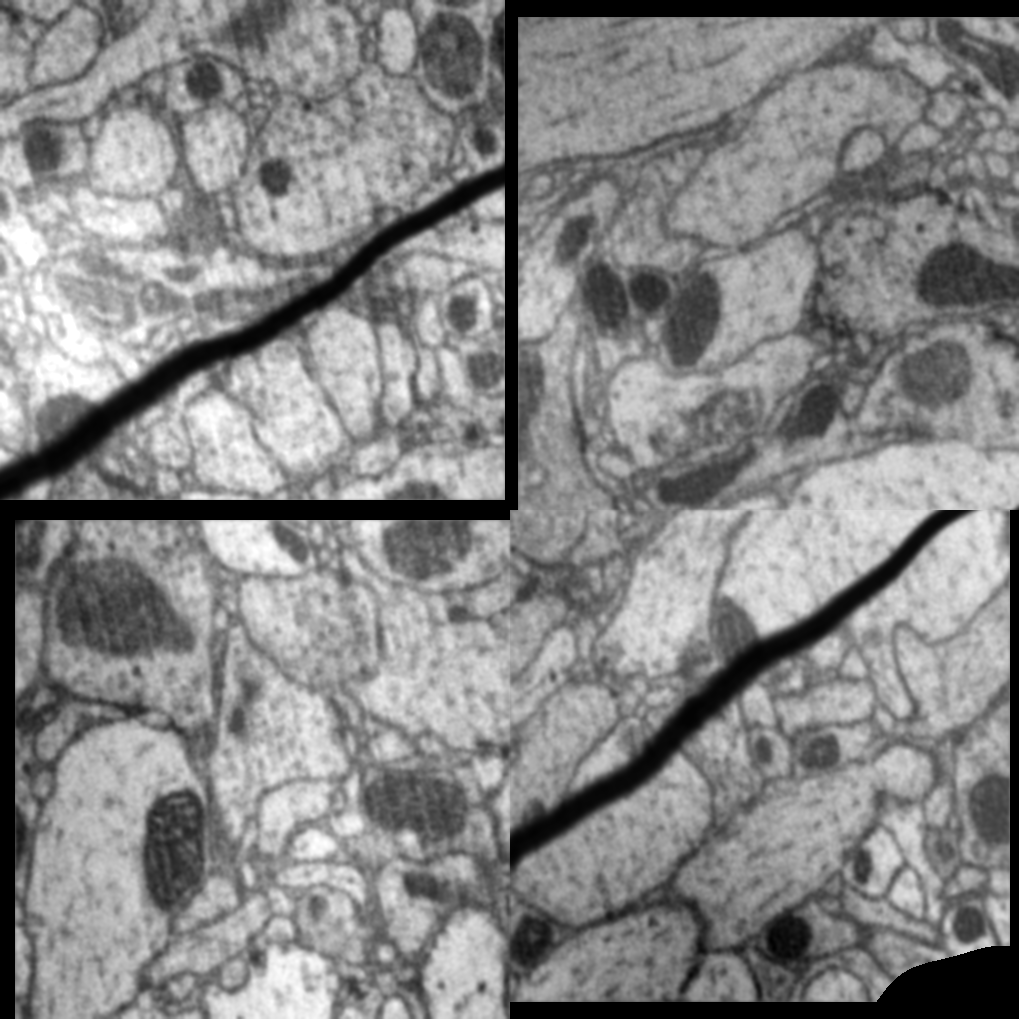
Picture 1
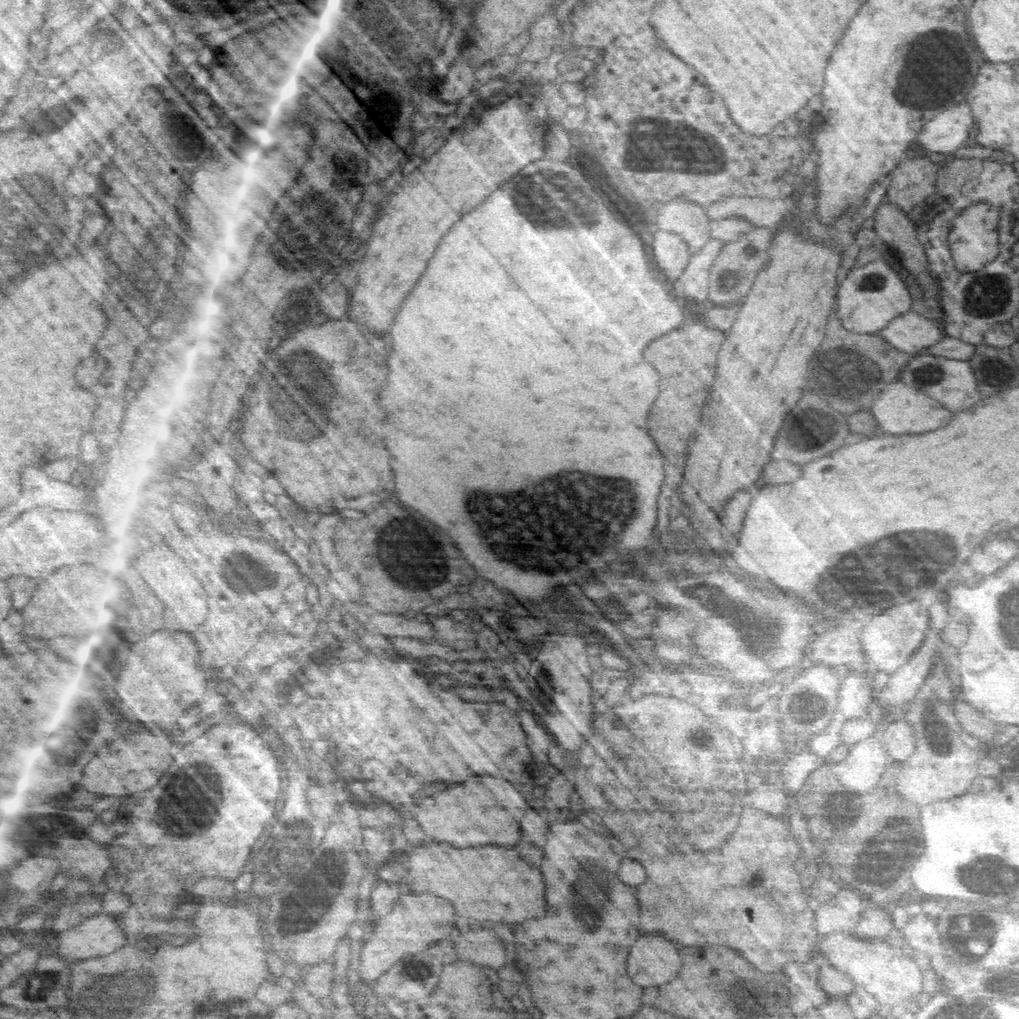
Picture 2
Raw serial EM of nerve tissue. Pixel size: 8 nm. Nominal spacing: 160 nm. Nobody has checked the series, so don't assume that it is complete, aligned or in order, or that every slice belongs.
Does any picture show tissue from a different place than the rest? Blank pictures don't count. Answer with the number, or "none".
none

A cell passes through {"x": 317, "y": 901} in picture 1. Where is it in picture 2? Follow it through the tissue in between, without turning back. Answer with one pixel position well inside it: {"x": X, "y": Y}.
{"x": 898, "y": 740}

